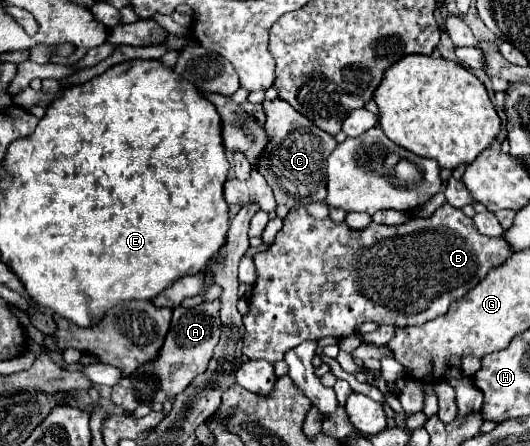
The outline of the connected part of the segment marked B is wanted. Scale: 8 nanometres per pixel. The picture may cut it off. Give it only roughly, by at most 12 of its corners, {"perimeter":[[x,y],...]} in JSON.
{"perimeter":[[444,203],[354,231],[294,205],[244,355],[422,325],[512,255]]}

